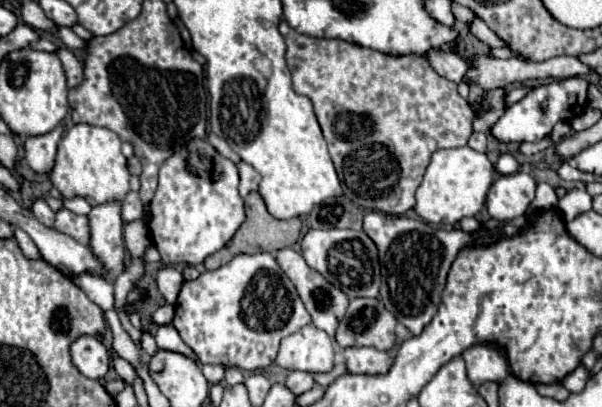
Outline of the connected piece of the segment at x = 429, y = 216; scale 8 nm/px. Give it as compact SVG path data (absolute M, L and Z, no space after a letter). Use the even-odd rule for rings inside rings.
M472 147L440 149L432 155L432 161L424 173L424 181L416 191L414 211L436 225L454 225L462 217L474 217L486 203L488 189L494 181L494 165L486 153L474 151Z

